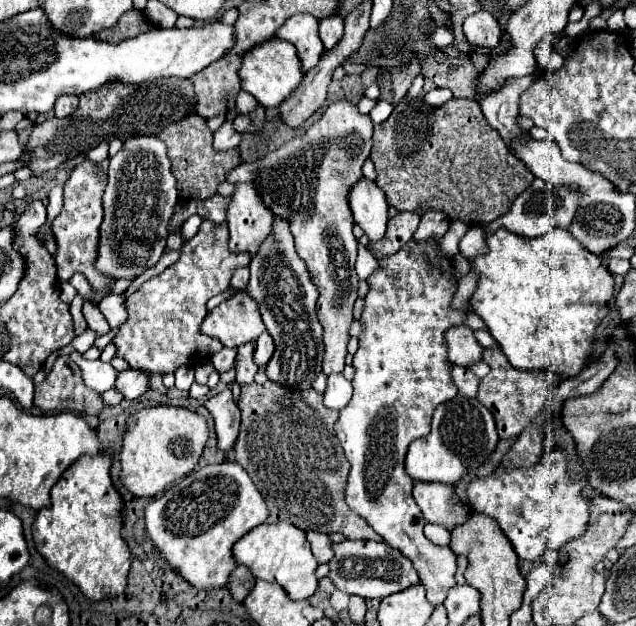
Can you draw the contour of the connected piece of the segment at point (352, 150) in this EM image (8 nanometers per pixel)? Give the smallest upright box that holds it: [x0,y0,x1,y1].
[228,99,374,375]

